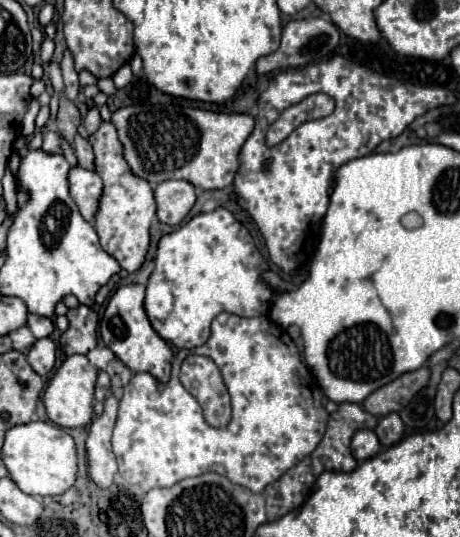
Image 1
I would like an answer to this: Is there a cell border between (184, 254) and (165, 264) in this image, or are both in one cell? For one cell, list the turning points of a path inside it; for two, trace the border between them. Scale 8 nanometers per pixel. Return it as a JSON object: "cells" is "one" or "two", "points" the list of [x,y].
{"cells":"one","points":[[179,265],[170,269]]}

